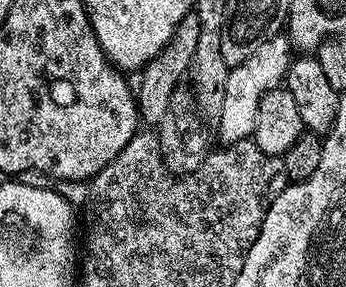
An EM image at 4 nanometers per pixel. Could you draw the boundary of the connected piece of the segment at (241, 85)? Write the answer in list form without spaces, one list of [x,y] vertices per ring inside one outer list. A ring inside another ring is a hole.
[[[278,34],[266,44],[261,44],[259,50],[251,53],[247,62],[232,65],[223,94],[223,114],[217,127],[222,145],[238,144],[241,140],[250,139],[256,133],[261,104],[269,92],[278,91],[282,87],[283,81],[288,77],[290,63],[290,43],[284,35]]]

